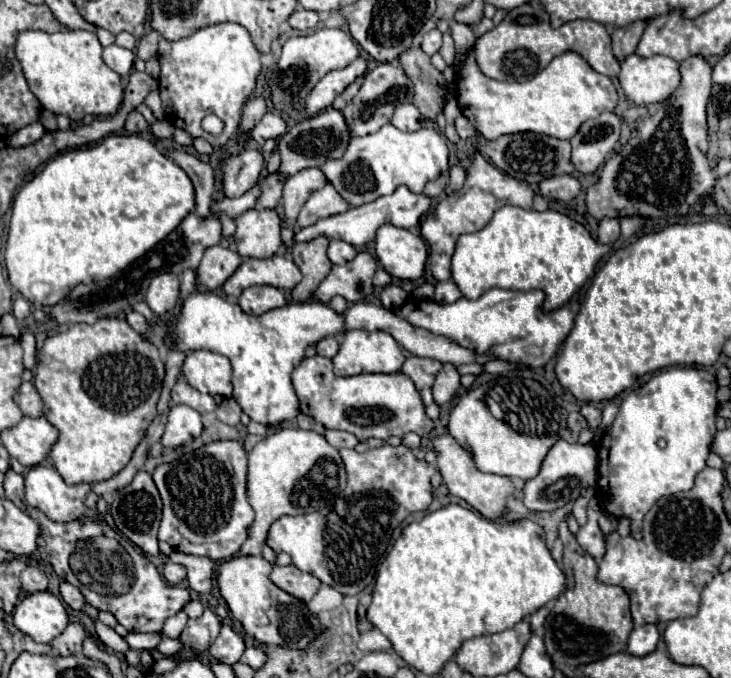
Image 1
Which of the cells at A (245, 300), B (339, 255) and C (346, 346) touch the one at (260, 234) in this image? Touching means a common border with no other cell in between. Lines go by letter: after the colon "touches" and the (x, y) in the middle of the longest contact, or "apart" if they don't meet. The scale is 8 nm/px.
A: apart
B: apart
C: apart

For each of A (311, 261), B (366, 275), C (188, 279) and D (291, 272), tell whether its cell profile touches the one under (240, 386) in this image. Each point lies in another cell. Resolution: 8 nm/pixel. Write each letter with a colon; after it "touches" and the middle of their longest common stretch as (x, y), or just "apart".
A: touches (301, 301)
B: touches (320, 301)
C: touches (188, 295)
D: touches (225, 296)

